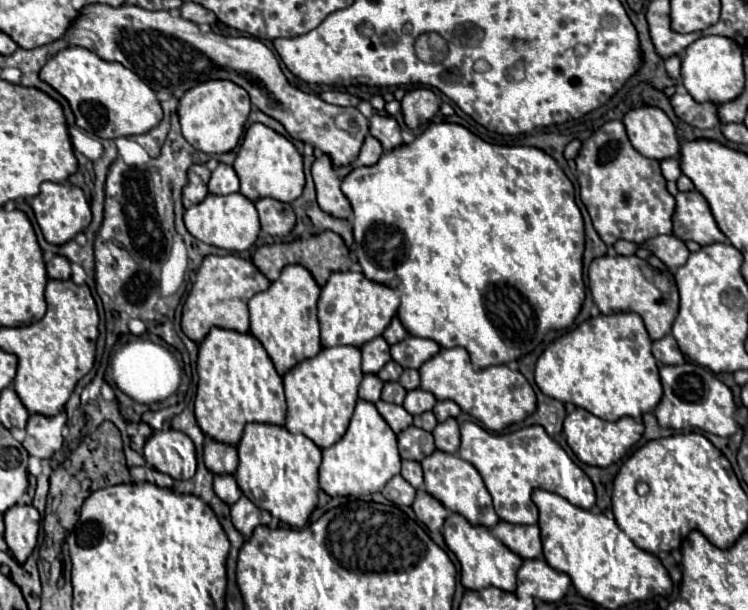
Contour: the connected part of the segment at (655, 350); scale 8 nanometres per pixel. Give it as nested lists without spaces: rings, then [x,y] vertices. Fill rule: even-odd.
[[[664,336],[652,344],[652,354],[658,364],[682,364],[684,354],[678,350],[674,336]]]

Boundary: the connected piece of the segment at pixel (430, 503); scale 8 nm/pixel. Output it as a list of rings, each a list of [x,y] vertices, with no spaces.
[[[418,488],[416,492],[416,500],[412,504],[416,516],[432,530],[440,530],[446,516],[448,516],[448,510],[444,508],[444,504],[440,500],[436,500],[432,494],[428,494],[424,488]]]

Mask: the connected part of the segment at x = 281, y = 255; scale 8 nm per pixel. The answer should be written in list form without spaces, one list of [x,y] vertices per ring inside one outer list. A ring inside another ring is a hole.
[[[326,230],[326,232],[314,234],[314,236],[310,236],[310,238],[296,238],[296,240],[292,240],[292,242],[280,242],[280,244],[264,244],[264,246],[260,246],[260,248],[254,252],[252,262],[254,262],[254,264],[262,270],[262,274],[266,274],[266,278],[270,278],[270,280],[276,280],[276,278],[280,276],[280,270],[282,270],[284,266],[288,266],[288,264],[302,264],[302,266],[306,266],[306,268],[312,272],[314,280],[316,280],[320,286],[324,286],[326,280],[328,280],[328,276],[330,276],[332,272],[348,270],[352,260],[350,260],[350,252],[348,252],[348,248],[346,248],[342,236],[336,234],[336,232]]]

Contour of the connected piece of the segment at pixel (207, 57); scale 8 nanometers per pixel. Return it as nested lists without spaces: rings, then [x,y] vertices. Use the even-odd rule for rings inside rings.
[[[130,4],[118,8],[90,6],[90,10],[70,26],[66,38],[74,46],[96,52],[102,60],[120,62],[124,68],[138,74],[154,92],[166,92],[174,98],[182,98],[182,94],[198,82],[214,78],[230,80],[250,94],[256,108],[282,122],[292,138],[330,154],[334,166],[350,164],[360,152],[362,138],[368,134],[368,120],[358,108],[334,106],[290,86],[276,56],[260,40],[200,30],[194,22],[174,16],[168,10],[146,10]],[[344,114],[348,114],[348,120],[342,126],[340,116]]]

